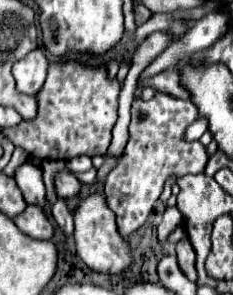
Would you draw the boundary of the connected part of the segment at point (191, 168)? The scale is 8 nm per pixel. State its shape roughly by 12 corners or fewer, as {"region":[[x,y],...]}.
{"region":[[192,101],[132,103],[130,139],[104,183],[120,235],[142,227],[166,179],[204,173],[184,141]]}

